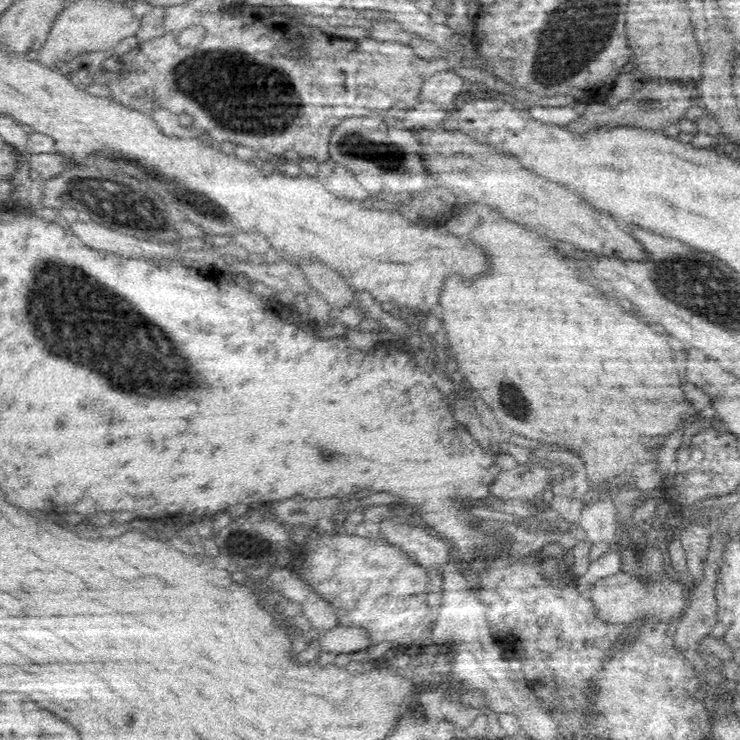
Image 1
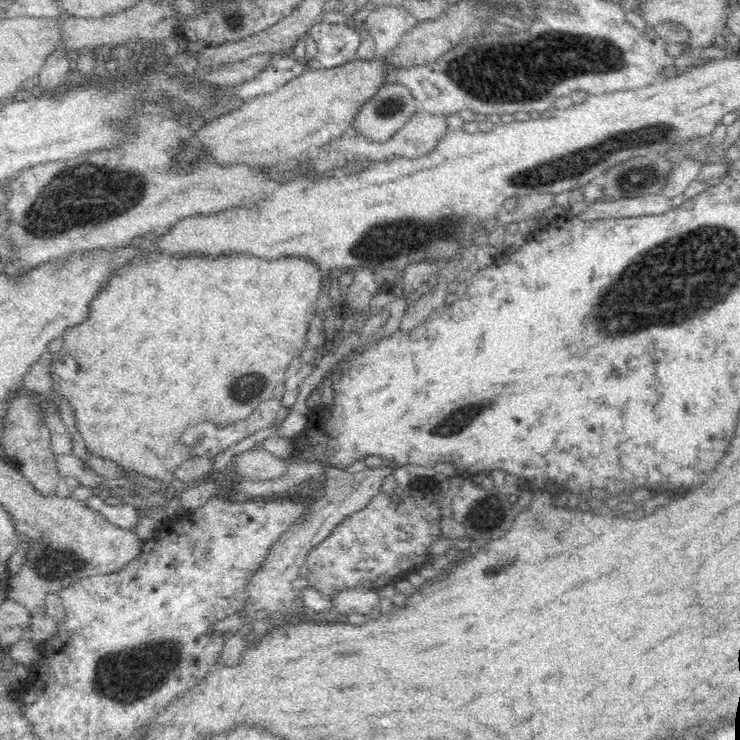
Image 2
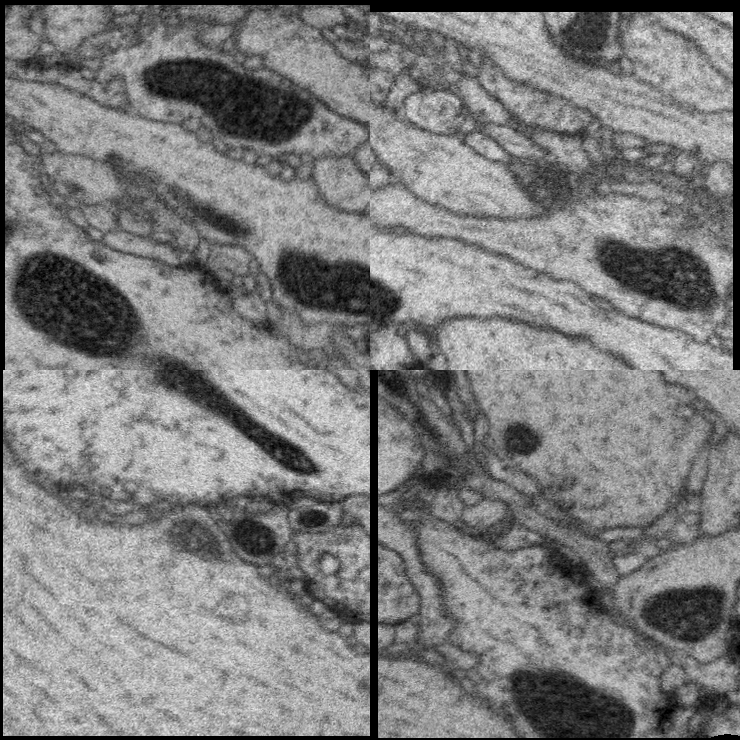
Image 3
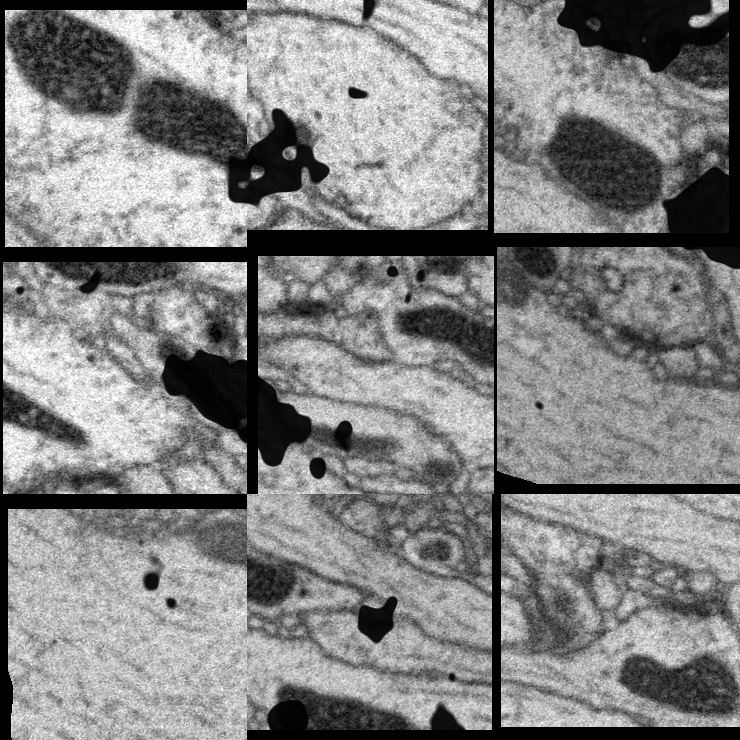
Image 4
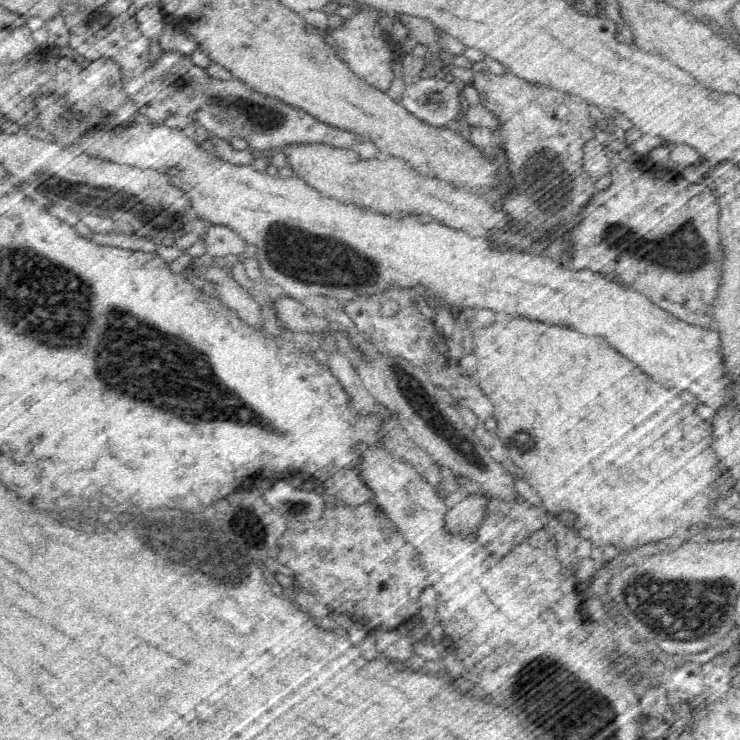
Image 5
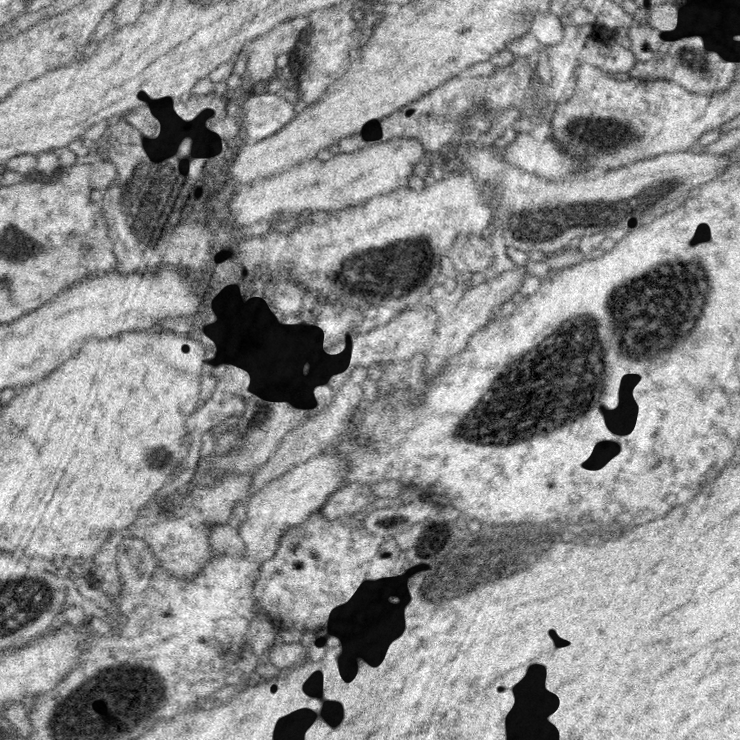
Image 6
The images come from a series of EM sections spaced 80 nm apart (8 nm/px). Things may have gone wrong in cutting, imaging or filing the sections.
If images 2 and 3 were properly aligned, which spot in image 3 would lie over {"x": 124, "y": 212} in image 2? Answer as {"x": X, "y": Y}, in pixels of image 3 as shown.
{"x": 627, "y": 290}

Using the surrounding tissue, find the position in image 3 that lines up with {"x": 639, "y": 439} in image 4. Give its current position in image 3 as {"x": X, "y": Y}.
{"x": 337, "y": 706}

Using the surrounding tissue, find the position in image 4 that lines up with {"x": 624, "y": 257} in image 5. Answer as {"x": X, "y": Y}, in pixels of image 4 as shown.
{"x": 646, "y": 693}

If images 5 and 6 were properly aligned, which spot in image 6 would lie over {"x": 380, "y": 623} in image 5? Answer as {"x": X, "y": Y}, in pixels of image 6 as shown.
{"x": 306, "y": 632}

